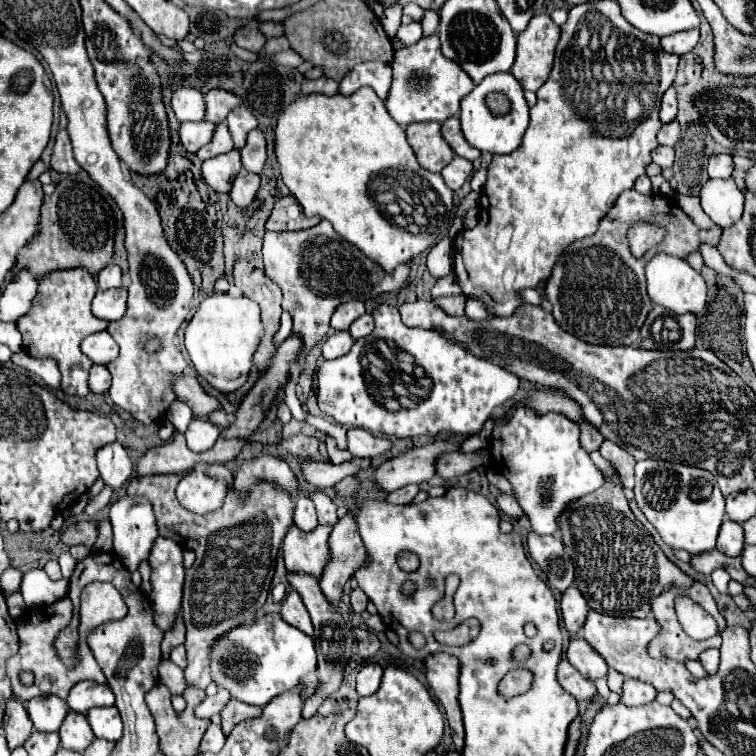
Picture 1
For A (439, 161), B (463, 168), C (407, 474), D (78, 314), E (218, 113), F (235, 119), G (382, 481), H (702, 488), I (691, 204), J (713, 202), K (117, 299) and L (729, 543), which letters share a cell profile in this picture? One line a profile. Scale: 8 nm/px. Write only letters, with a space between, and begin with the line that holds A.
A
B
C G
D
E
F
H
I
J
K
L

